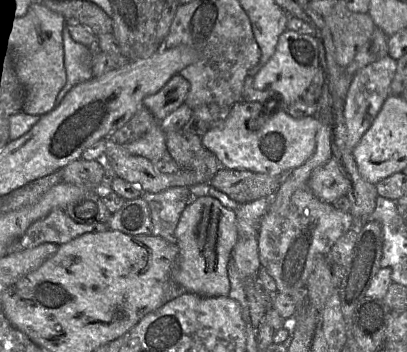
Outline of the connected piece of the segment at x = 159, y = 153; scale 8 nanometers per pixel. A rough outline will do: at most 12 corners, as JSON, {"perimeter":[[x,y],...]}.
{"perimeter":[[159,121],[138,140],[121,146],[150,161],[172,159]]}

